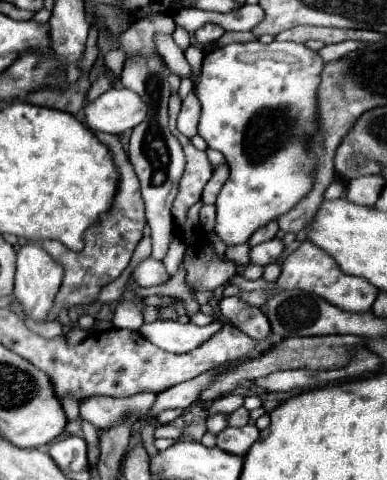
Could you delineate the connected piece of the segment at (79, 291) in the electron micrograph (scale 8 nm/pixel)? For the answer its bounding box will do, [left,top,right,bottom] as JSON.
[42,133,146,323]

